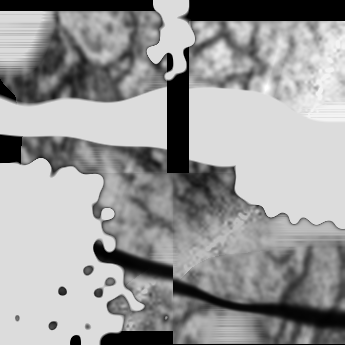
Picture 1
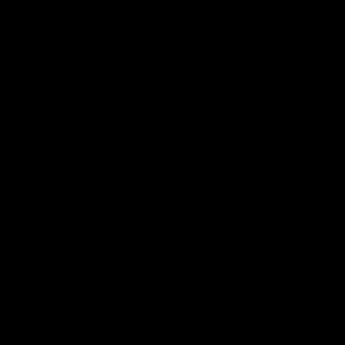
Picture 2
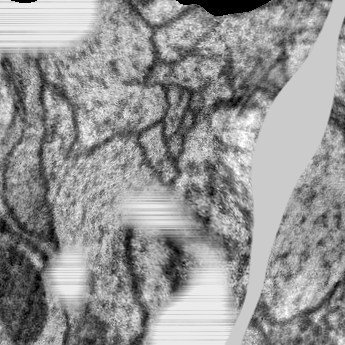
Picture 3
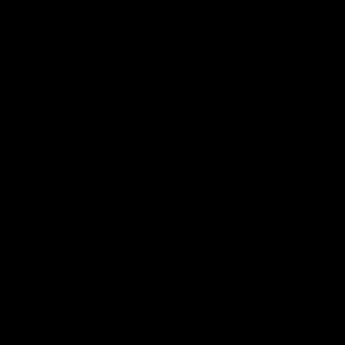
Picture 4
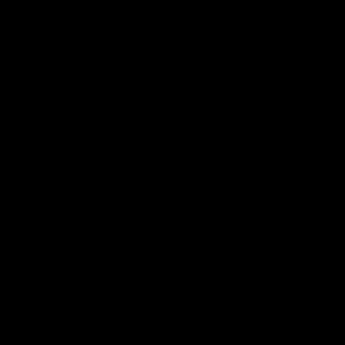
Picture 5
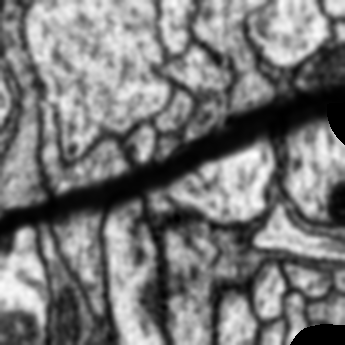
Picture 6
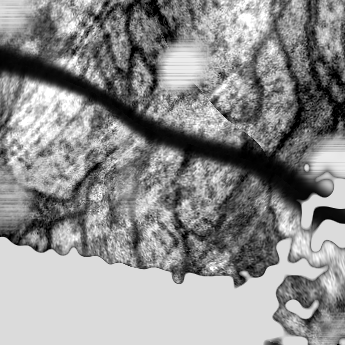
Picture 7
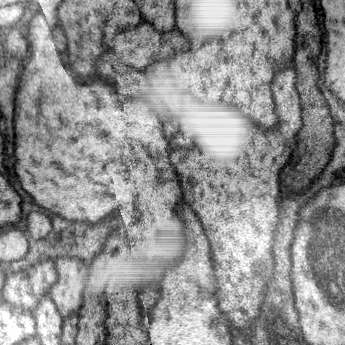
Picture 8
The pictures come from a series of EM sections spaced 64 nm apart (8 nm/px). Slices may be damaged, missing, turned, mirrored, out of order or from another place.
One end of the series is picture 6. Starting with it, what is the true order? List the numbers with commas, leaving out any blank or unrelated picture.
6, 1, 8, 3, 7

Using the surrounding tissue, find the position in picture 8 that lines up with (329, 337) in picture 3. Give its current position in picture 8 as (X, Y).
(42, 243)

